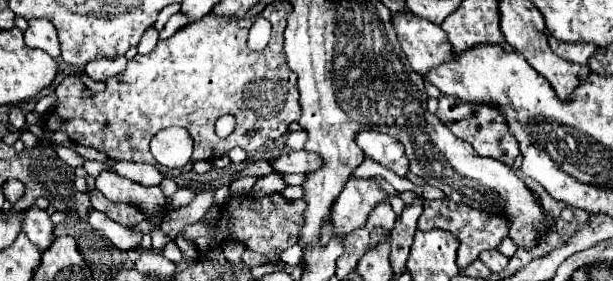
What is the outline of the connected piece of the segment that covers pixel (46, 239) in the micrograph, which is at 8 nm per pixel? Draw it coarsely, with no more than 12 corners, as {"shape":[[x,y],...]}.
{"shape":[[30,205],[22,231],[44,251],[52,243],[50,215]]}

